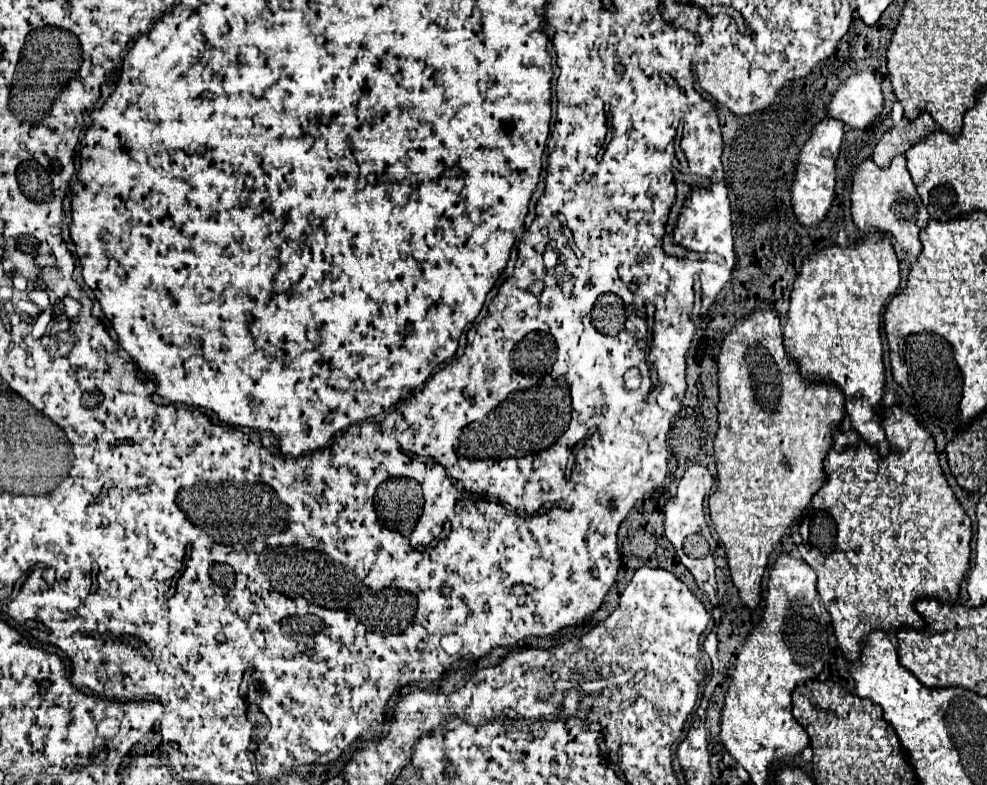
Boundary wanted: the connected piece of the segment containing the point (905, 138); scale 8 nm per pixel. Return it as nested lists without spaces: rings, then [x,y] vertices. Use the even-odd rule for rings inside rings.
[[[928,112],[920,114],[914,122],[908,122],[906,118],[892,126],[884,136],[882,140],[876,144],[874,148],[874,154],[872,154],[872,160],[876,166],[880,168],[888,168],[888,164],[892,162],[892,158],[900,156],[900,154],[906,154],[908,148],[924,138],[928,138],[930,134],[934,134],[938,128],[932,120],[932,116]]]

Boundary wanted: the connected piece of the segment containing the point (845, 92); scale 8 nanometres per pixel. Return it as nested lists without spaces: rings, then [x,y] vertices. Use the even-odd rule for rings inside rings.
[[[872,72],[852,74],[828,104],[828,116],[852,128],[868,128],[884,110],[884,94]]]

